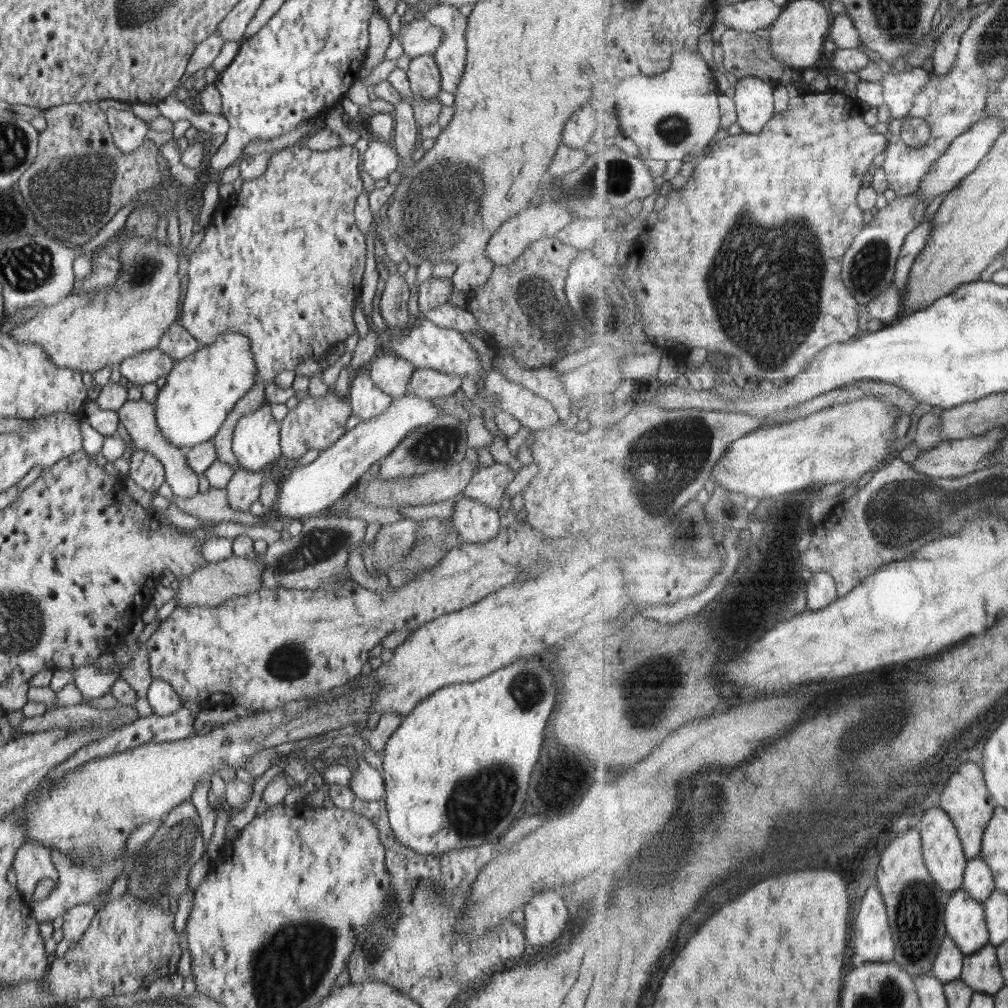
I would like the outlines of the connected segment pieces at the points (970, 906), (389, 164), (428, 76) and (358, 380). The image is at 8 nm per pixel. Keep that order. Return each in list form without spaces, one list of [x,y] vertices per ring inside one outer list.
[[[966,888],[952,893],[947,906],[947,925],[949,934],[967,955],[992,943],[985,903],[974,898]]]
[[[370,140],[368,149],[363,156],[364,170],[375,181],[392,174],[399,162],[397,150],[387,140]]]
[[[433,53],[411,59],[407,77],[411,91],[421,99],[436,97],[441,91],[441,76]]]
[[[362,367],[351,378],[351,387],[348,397],[354,415],[359,416],[360,423],[372,420],[375,416],[386,412],[393,403],[390,395],[383,393],[371,380],[368,367]]]

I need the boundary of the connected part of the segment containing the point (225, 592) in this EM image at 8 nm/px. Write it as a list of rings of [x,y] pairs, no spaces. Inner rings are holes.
[[[233,554],[224,560],[208,563],[196,572],[181,578],[179,590],[174,596],[177,606],[184,608],[189,608],[189,606],[218,606],[236,596],[259,591],[262,588],[262,571],[263,564],[253,556],[239,557]]]

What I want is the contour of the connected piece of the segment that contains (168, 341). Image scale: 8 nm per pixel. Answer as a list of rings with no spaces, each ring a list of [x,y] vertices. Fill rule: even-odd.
[[[177,321],[170,326],[164,336],[161,336],[158,347],[177,362],[187,356],[192,356],[200,345],[191,333]]]

